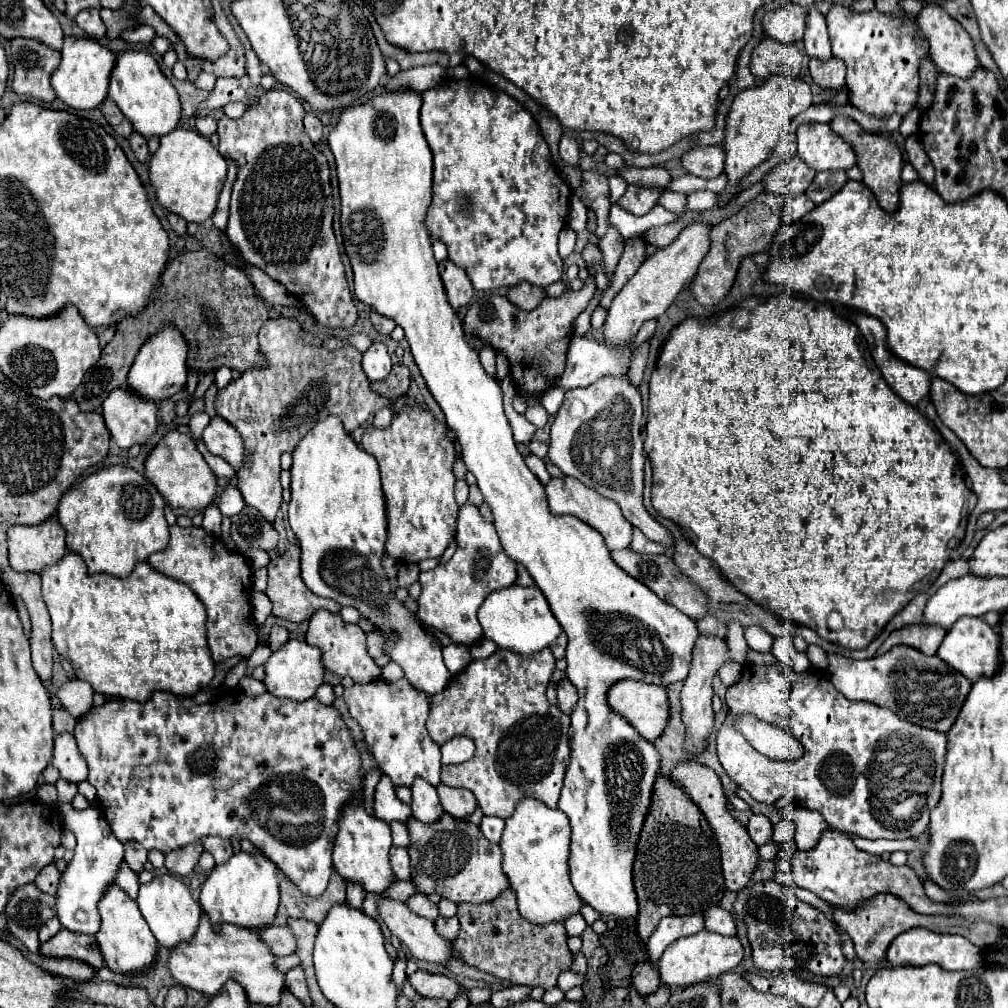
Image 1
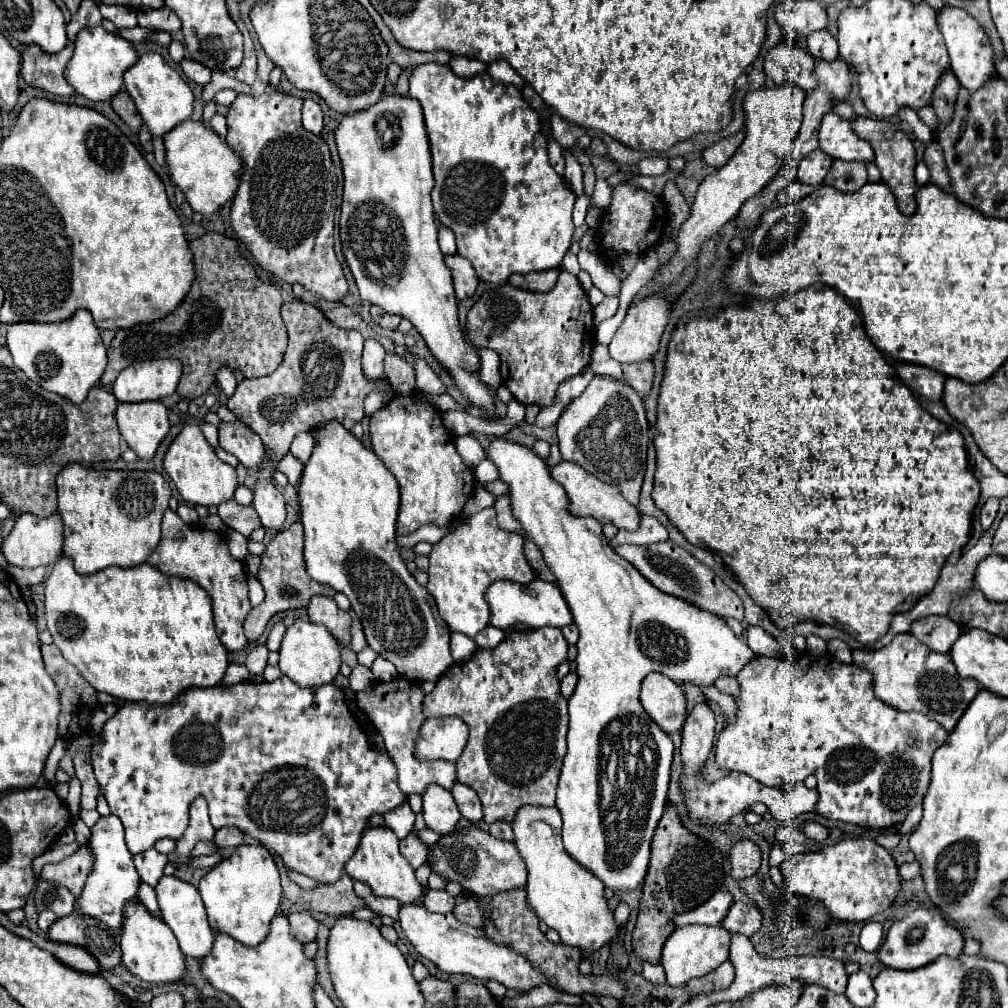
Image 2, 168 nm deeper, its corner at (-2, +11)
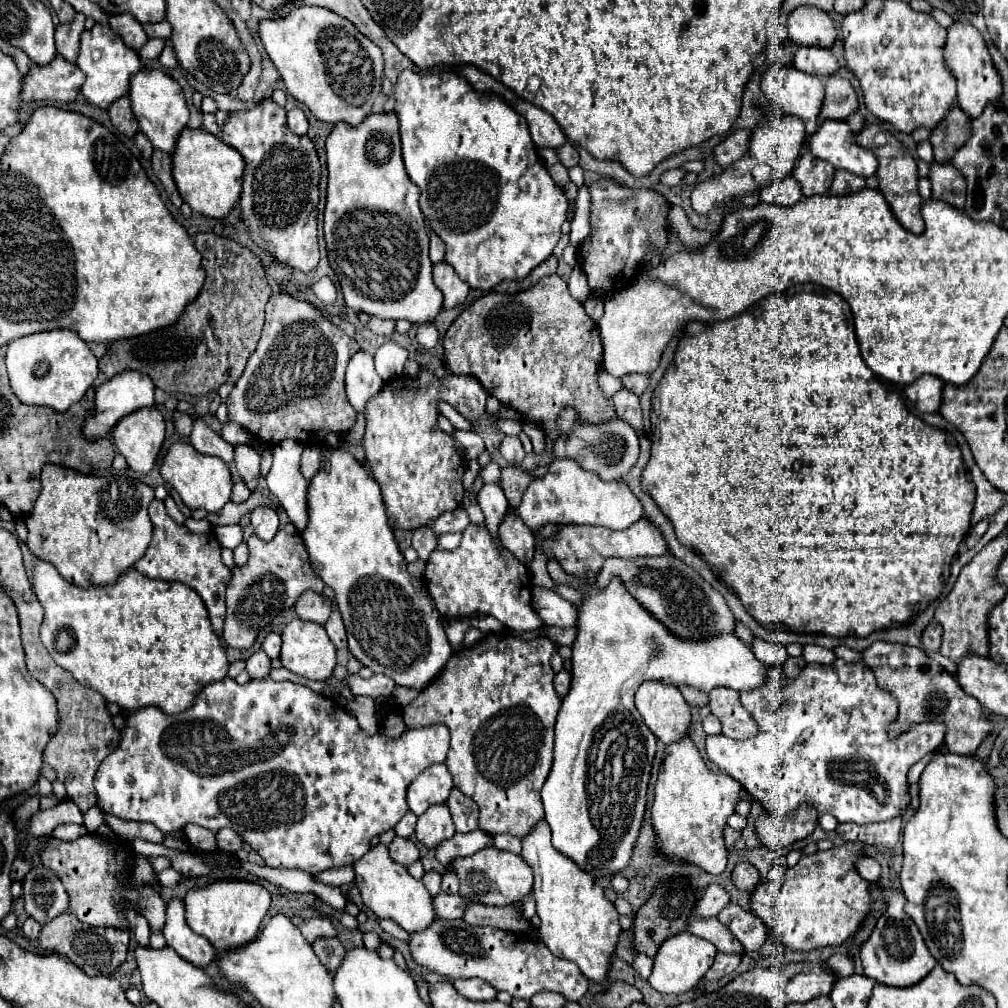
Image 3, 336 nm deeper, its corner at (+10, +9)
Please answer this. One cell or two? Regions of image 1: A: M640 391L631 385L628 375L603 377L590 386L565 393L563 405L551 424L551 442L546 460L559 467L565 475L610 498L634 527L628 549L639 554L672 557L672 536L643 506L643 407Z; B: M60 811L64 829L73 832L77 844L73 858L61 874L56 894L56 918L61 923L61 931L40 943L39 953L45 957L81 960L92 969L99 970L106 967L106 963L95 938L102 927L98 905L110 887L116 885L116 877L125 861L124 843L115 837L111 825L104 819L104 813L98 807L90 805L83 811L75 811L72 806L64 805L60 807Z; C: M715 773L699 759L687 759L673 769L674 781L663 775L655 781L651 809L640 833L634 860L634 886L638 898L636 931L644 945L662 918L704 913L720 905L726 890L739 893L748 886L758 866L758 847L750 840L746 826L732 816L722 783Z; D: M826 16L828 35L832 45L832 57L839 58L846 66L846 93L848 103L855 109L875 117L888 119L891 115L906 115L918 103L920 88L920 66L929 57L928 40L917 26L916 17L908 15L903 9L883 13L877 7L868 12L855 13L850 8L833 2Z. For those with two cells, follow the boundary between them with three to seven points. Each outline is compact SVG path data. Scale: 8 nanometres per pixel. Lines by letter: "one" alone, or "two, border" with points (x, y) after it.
A: two, border (634, 528), (637, 527), (650, 539), (661, 543), (666, 548), (666, 553)
B: two, border (62, 927), (71, 931), (94, 935)
C: two, border (674, 781), (698, 807), (713, 830), (719, 848), (723, 884), (727, 889)
D: one

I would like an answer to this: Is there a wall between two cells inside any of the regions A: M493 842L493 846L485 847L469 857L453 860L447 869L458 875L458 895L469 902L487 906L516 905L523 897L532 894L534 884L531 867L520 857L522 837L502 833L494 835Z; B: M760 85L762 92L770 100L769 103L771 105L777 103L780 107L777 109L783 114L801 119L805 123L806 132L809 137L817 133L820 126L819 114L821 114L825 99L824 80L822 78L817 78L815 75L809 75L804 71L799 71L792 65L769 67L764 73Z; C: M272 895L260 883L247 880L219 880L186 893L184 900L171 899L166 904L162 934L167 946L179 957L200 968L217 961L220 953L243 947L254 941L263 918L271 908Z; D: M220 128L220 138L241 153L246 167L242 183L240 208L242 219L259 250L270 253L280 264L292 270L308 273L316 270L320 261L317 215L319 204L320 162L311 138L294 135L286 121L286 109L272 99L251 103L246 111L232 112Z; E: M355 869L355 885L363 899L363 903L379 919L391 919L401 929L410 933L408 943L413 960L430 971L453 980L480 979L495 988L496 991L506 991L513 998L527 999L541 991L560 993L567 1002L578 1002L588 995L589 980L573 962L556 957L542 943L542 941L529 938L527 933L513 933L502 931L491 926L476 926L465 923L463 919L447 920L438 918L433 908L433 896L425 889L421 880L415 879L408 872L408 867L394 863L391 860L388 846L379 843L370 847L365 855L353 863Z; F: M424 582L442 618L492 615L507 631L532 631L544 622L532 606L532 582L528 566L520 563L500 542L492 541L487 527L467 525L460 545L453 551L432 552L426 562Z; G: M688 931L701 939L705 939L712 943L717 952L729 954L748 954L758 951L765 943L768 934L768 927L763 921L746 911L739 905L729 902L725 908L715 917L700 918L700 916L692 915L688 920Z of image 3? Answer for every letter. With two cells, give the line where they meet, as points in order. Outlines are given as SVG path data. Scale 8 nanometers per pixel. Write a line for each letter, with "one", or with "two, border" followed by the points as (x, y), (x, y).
A: two, border (493, 846), (506, 850), (519, 855)
B: one
C: two, border (184, 900), (184, 919), (186, 923), (195, 932), (202, 934), (219, 953)
D: one
E: two, border (437, 917), (422, 930), (410, 934)
F: one
G: two, border (716, 916), (738, 940), (743, 952)

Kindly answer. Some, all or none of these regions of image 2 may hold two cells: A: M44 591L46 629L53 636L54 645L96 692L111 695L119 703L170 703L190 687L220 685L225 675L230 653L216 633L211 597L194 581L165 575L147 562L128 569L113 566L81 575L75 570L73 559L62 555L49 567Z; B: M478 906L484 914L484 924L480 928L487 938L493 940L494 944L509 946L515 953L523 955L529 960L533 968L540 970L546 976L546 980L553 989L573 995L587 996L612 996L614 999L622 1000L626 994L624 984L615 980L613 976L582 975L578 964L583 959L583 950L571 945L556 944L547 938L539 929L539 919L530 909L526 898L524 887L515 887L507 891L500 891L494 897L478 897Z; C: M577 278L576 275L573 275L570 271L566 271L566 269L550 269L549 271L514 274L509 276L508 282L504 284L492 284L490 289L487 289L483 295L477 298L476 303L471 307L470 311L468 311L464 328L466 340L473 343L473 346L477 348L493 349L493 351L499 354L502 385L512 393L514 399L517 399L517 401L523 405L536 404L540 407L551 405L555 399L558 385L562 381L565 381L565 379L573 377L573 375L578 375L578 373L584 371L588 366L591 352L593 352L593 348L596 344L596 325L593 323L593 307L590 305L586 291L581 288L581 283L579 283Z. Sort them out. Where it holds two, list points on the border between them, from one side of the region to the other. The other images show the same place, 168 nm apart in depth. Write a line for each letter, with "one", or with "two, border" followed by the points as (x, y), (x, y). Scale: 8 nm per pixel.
A: one
B: one
C: two, border (561, 269), (558, 272), (555, 284), (547, 292), (527, 290), (508, 283)

